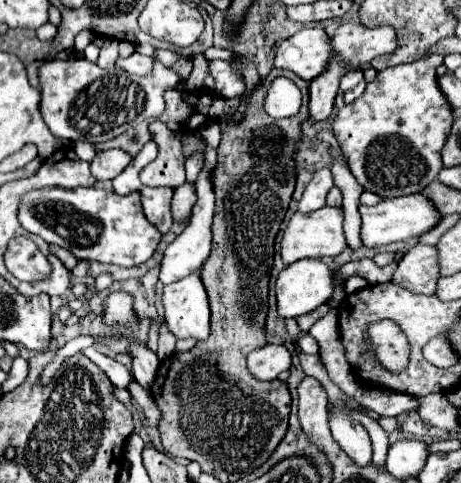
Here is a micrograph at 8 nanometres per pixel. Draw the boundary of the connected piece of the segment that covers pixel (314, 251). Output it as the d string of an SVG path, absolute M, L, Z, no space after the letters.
M322 207L312 213L294 213L282 235L282 261L286 265L292 265L294 261L300 261L306 257L340 255L348 247L344 231L342 231L342 221L344 221L342 207Z

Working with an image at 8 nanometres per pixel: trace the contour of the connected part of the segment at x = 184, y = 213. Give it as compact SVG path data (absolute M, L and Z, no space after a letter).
M194 183L180 185L174 191L174 197L172 197L172 217L174 217L174 221L182 221L182 219L190 217L194 203L196 203Z

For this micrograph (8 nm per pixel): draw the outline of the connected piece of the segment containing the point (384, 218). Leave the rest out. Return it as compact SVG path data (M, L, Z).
M408 195L408 197L394 197L394 199L384 199L374 207L362 207L360 205L360 215L362 215L362 243L364 247L382 247L388 243L396 241L408 241L408 239L418 239L430 229L434 229L442 215L436 211L434 203L422 195Z

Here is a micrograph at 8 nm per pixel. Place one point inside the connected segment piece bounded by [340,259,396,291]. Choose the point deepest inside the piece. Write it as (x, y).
(367, 268)

